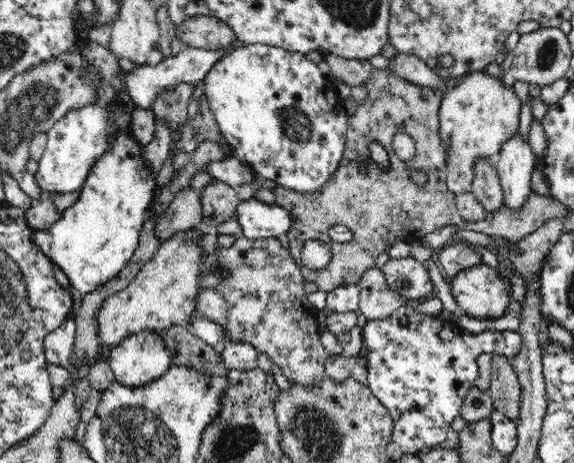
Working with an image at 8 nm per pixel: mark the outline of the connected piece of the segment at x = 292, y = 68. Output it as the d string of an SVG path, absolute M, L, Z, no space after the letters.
M266 44L240 45L218 60L203 80L205 97L207 97L210 109L219 125L219 131L223 135L225 143L232 149L234 157L242 163L248 164L258 178L273 181L276 185L292 190L294 193L320 193L322 191L340 165L345 150L348 117L344 113L343 100L339 97L331 79L322 74L318 66L306 58L306 54Z

